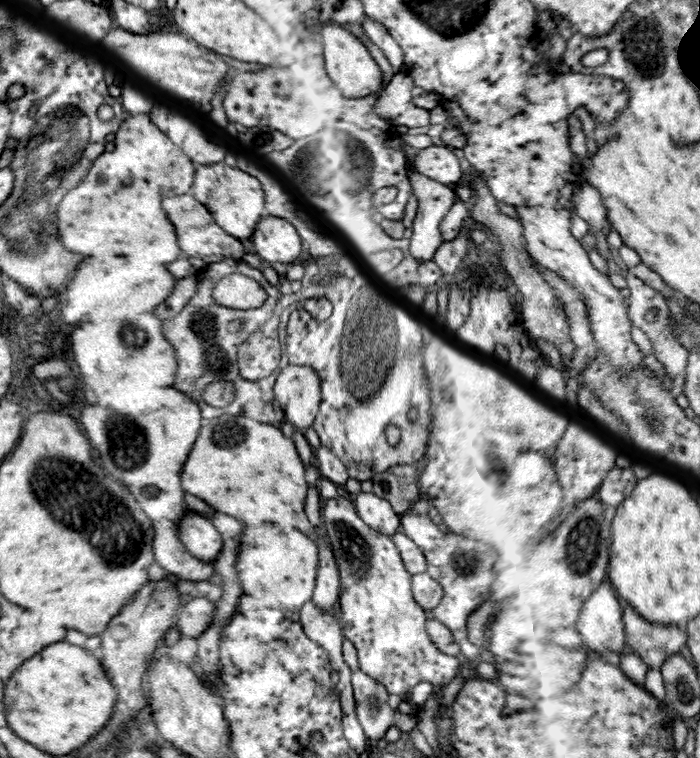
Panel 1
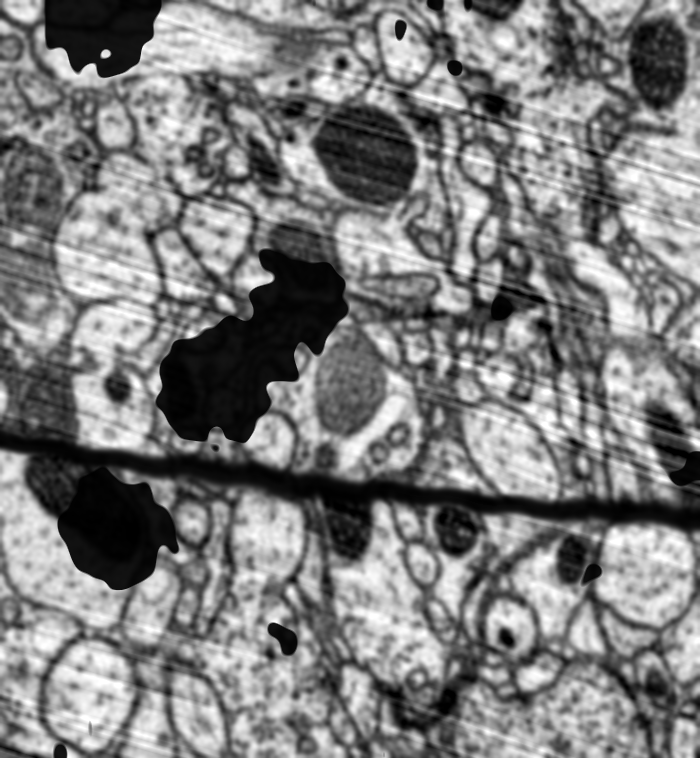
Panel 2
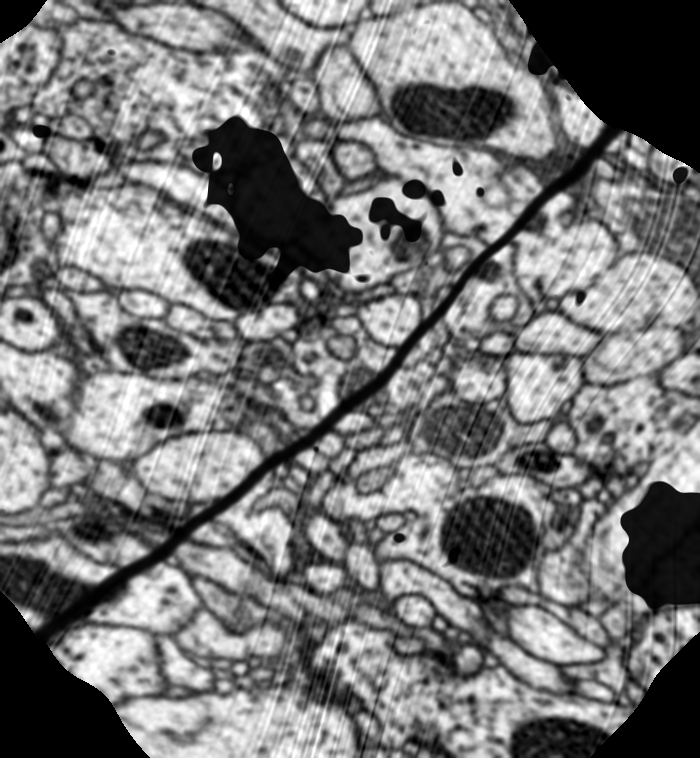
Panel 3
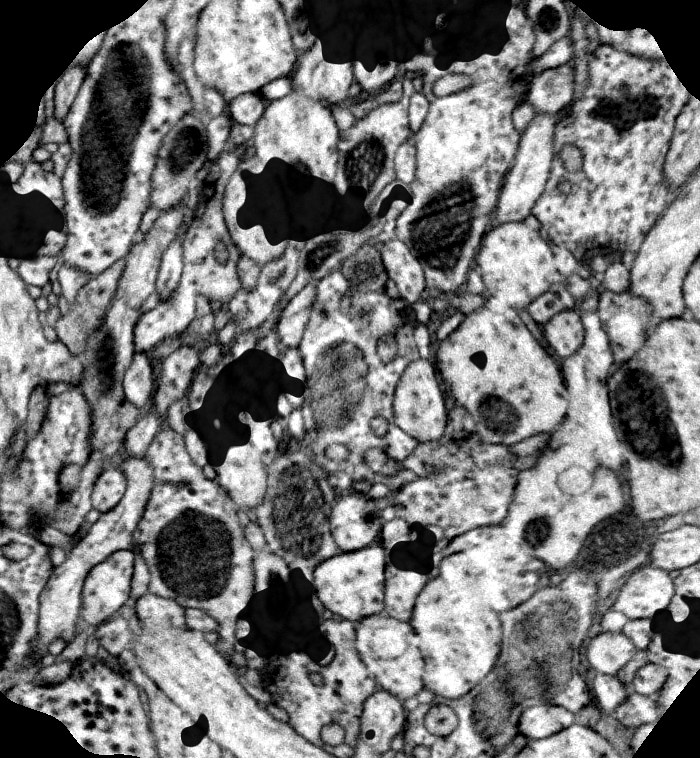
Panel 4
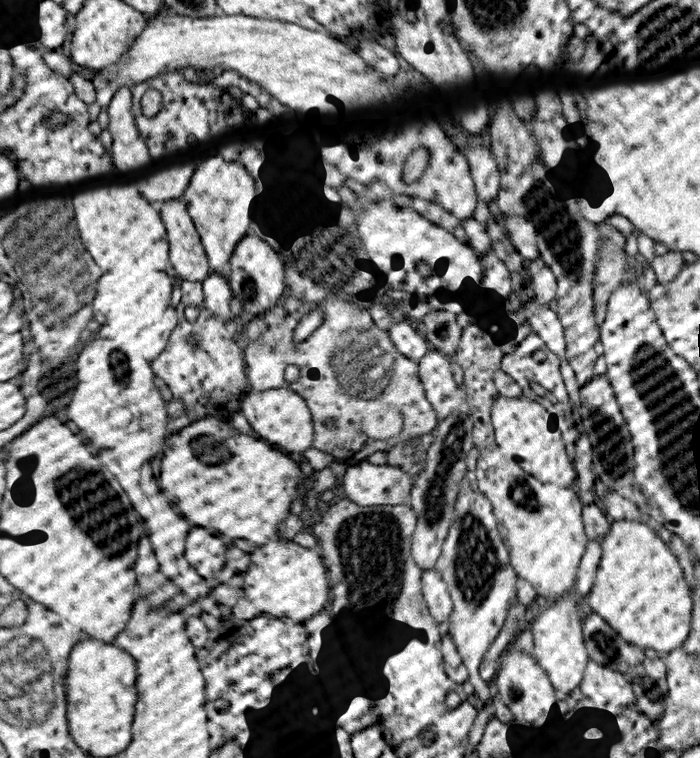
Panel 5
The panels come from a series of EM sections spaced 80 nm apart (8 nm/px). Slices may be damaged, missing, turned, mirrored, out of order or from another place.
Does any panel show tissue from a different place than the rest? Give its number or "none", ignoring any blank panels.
none

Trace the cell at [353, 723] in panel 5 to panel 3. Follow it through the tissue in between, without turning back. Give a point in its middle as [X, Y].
[179, 184]

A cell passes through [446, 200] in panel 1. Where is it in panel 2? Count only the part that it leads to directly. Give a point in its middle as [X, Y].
[468, 205]

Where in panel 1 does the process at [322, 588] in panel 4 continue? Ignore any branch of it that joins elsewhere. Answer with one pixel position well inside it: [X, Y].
[236, 197]

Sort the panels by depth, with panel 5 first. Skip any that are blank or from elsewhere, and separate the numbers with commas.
5, 4, 3, 2, 1

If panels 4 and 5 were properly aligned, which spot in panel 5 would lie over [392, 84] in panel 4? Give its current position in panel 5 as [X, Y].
[486, 669]

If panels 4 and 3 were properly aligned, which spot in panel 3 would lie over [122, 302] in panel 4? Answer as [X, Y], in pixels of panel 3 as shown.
[245, 591]

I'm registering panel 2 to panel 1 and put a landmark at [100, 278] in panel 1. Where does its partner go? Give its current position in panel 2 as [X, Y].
[92, 324]

